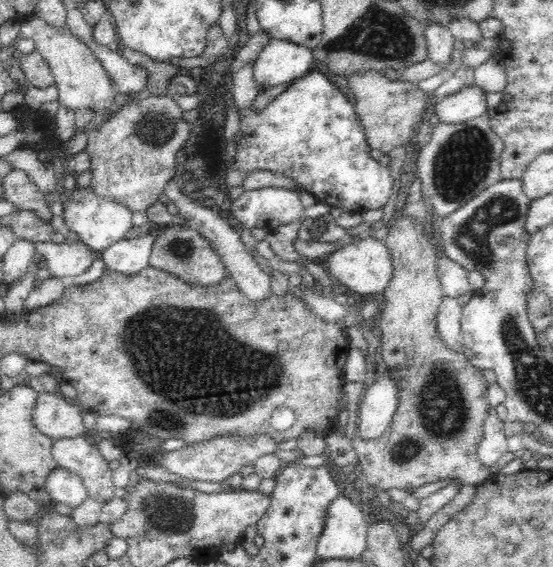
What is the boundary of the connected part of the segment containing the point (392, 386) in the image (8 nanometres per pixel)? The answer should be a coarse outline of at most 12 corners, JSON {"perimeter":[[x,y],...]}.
{"perimeter":[[391,375],[361,395],[357,435],[379,439],[399,406]]}

